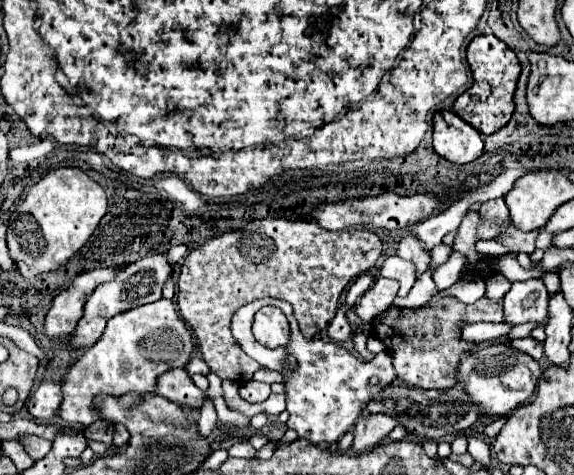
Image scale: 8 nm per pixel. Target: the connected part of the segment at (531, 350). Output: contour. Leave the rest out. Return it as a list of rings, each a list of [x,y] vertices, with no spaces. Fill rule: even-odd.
[[[525,337],[525,339],[513,339],[513,341],[507,341],[509,347],[513,349],[519,349],[527,355],[531,355],[535,361],[539,361],[543,357],[543,345],[531,337]]]

